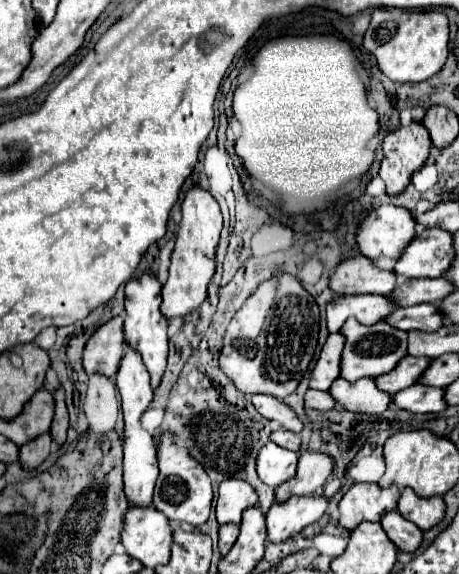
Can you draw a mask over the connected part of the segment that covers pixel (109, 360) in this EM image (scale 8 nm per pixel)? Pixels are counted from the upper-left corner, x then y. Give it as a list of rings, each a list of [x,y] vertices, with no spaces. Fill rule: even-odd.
[[[117,316],[109,320],[107,324],[103,324],[87,342],[85,352],[83,352],[85,372],[89,376],[103,374],[107,378],[113,378],[123,354],[125,354],[123,318]]]

